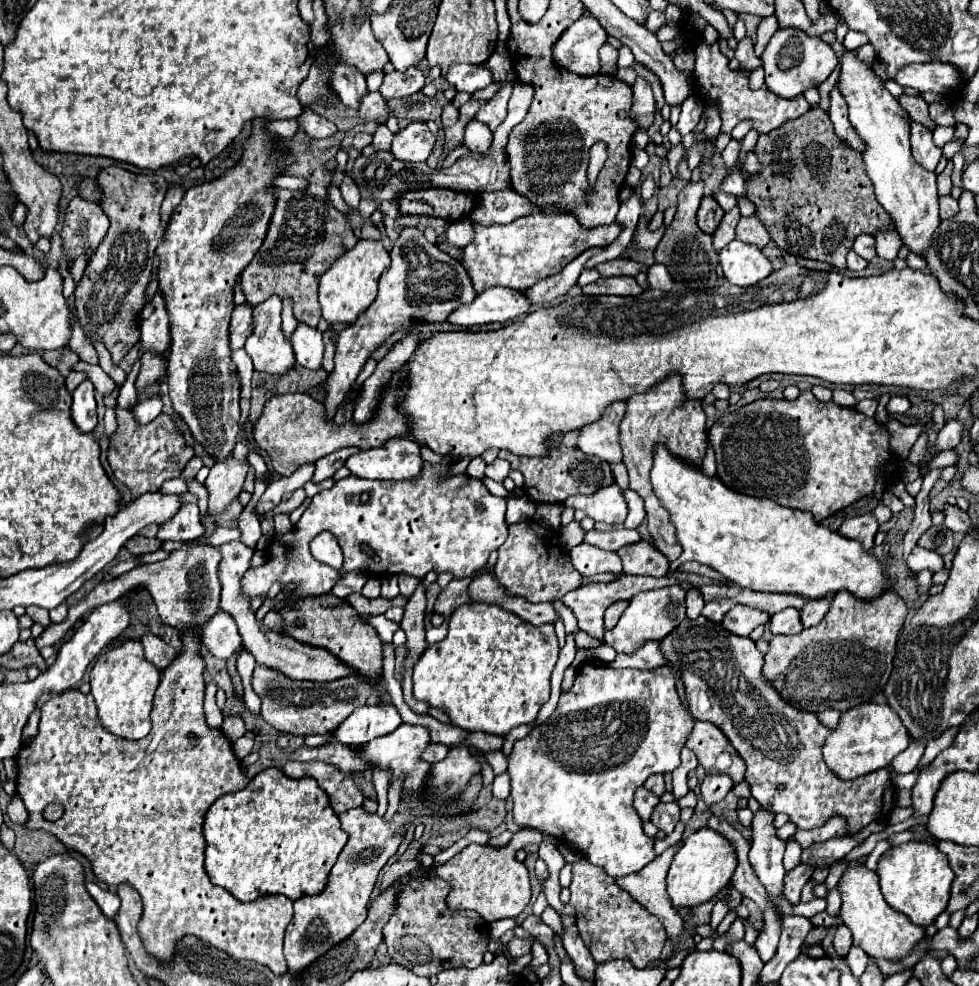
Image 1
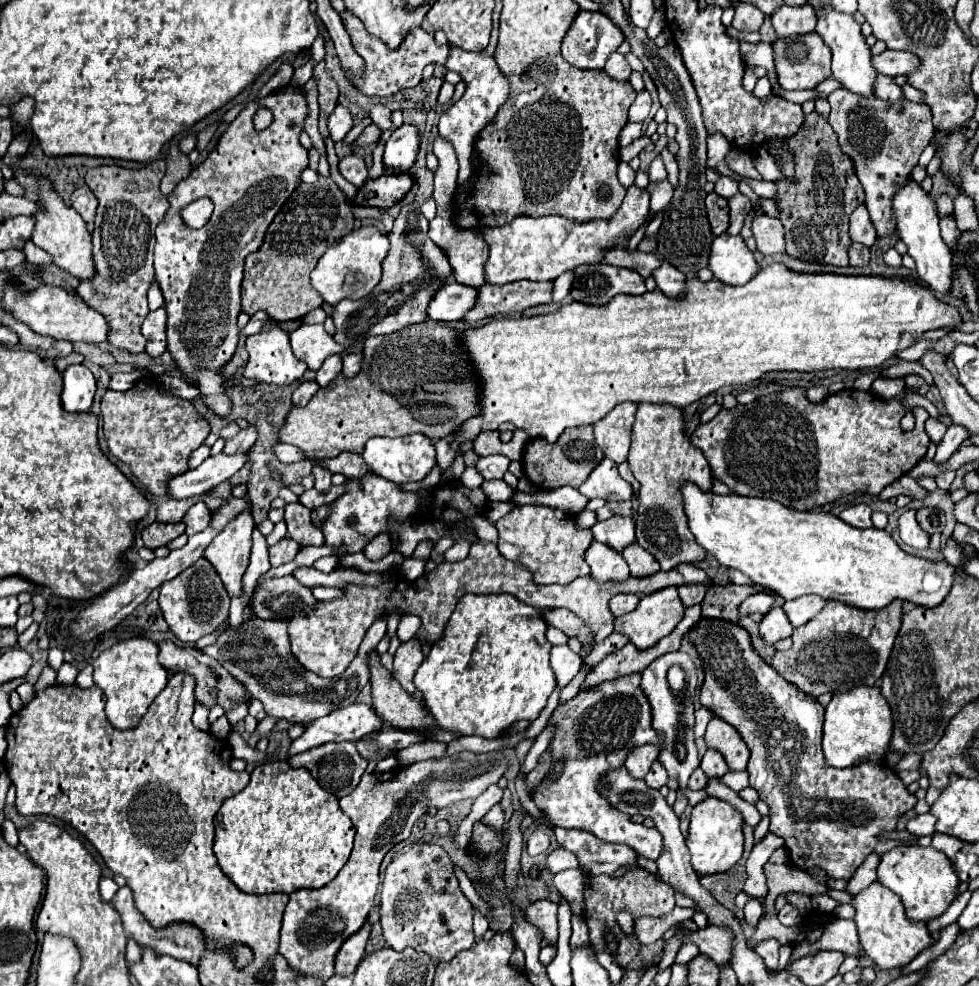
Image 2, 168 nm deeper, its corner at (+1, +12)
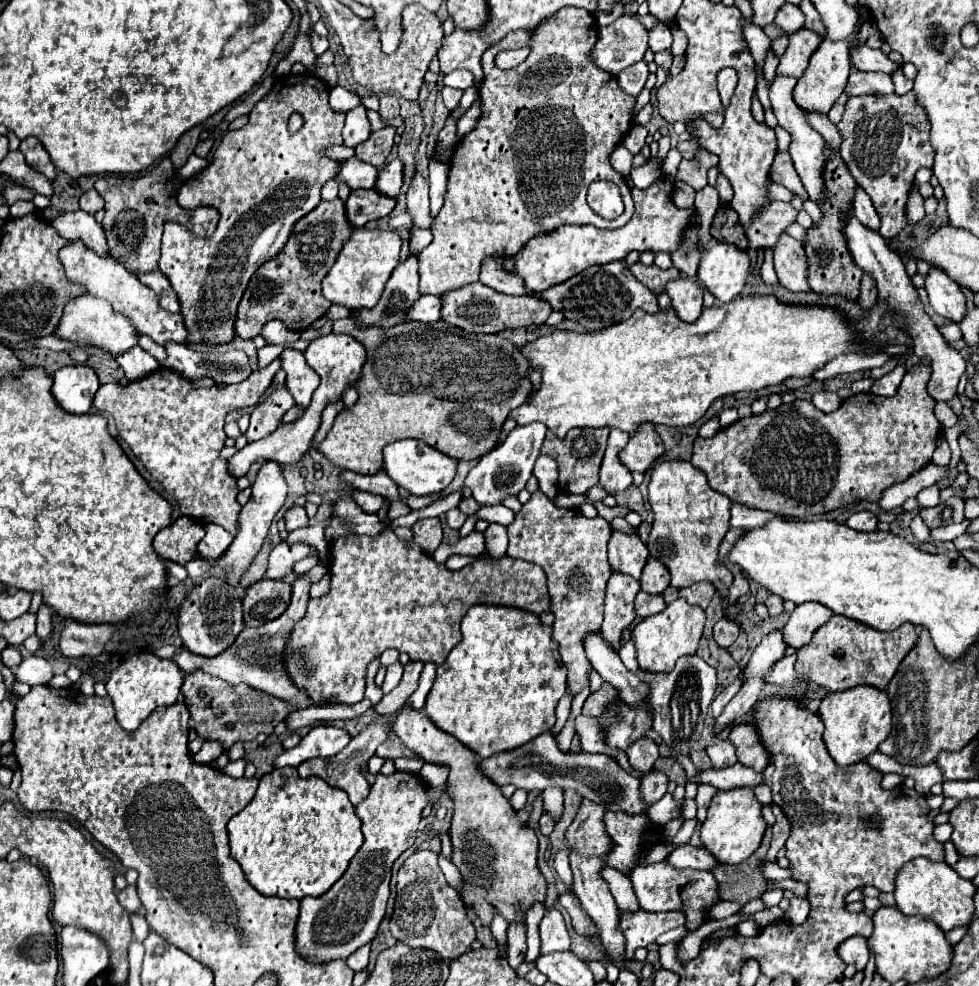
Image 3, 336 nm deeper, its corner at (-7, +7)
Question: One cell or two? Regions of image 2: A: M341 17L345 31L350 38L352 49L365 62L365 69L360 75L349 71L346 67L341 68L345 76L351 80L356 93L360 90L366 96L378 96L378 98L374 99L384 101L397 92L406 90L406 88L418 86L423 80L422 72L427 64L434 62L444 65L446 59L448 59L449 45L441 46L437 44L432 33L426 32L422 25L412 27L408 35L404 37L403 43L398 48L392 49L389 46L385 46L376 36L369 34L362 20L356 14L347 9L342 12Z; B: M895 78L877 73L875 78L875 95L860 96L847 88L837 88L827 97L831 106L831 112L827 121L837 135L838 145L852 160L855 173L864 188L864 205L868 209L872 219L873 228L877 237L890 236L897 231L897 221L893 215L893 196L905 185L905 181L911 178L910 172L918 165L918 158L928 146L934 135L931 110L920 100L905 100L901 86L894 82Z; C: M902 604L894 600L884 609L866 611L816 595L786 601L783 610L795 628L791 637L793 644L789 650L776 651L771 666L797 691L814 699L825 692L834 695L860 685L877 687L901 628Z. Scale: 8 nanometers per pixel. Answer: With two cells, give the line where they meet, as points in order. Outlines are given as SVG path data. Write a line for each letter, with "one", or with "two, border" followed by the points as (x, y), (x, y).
A: one
B: two, border (875, 95), (886, 102), (904, 100)
C: two, border (826, 600), (824, 606), (816, 615), (795, 628)

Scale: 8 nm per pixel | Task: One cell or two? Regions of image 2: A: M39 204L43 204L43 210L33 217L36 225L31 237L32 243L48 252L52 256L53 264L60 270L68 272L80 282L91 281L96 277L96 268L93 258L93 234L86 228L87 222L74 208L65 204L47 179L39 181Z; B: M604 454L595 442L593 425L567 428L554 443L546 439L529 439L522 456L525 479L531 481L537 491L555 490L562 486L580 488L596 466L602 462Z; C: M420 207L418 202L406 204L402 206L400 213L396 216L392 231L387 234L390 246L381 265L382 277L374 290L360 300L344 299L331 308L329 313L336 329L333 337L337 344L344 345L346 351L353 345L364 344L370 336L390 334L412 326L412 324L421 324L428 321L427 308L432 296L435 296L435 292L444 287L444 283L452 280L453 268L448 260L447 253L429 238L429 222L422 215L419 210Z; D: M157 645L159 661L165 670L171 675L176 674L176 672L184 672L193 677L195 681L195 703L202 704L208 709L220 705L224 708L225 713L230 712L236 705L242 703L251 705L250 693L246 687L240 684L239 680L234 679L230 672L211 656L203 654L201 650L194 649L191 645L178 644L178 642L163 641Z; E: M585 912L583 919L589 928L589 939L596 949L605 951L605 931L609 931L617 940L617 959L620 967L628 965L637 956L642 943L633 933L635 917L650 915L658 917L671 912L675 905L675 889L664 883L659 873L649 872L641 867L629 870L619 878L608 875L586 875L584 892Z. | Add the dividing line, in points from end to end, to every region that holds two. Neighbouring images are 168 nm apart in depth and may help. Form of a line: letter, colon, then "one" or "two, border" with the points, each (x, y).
A: one
B: one
C: one
D: one
E: two, border (635, 916), (627, 910), (621, 910), (615, 916), (617, 925), (624, 932), (631, 932)

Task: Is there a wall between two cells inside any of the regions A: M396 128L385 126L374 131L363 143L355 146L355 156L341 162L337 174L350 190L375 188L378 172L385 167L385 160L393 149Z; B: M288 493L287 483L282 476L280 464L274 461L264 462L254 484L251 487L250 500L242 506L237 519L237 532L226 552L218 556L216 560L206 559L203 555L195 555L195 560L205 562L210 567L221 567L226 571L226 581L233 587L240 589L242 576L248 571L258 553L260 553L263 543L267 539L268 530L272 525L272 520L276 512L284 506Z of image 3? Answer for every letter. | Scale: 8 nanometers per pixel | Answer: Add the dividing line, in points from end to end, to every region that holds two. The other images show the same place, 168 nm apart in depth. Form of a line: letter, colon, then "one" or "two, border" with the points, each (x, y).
A: two, border (355, 155), (357, 158), (371, 163), (379, 169)
B: one

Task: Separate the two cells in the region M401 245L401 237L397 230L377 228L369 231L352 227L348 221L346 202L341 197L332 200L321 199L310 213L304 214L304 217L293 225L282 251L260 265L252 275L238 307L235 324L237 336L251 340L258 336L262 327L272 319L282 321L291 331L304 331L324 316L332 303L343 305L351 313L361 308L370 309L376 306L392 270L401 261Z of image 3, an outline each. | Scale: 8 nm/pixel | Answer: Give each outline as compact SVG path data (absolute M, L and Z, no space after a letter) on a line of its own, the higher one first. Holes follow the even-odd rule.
M341 197L321 199L310 213L304 214L293 225L282 251L260 265L252 275L238 307L237 336L251 340L272 319L282 321L291 331L301 332L324 316L332 302L322 294L321 281L354 231L355 227L348 221L346 202Z
M355 228L352 236L340 251L336 262L321 281L322 294L327 301L343 305L351 313L361 308L370 309L377 305L385 285L398 265L401 250L401 237L397 230Z

